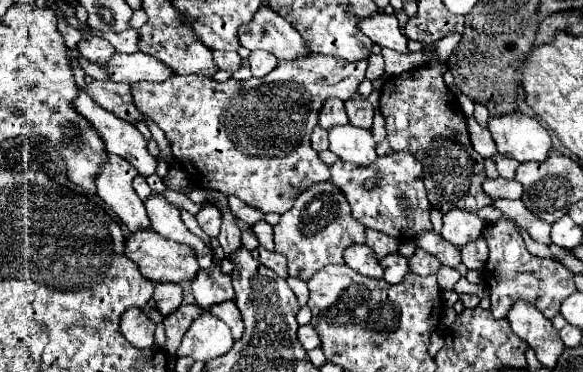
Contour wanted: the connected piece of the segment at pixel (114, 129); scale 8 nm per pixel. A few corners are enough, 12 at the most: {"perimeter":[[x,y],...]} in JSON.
{"perimeter":[[84,92],[74,110],[92,122],[110,154],[142,176],[158,166],[130,122],[104,110]]}

